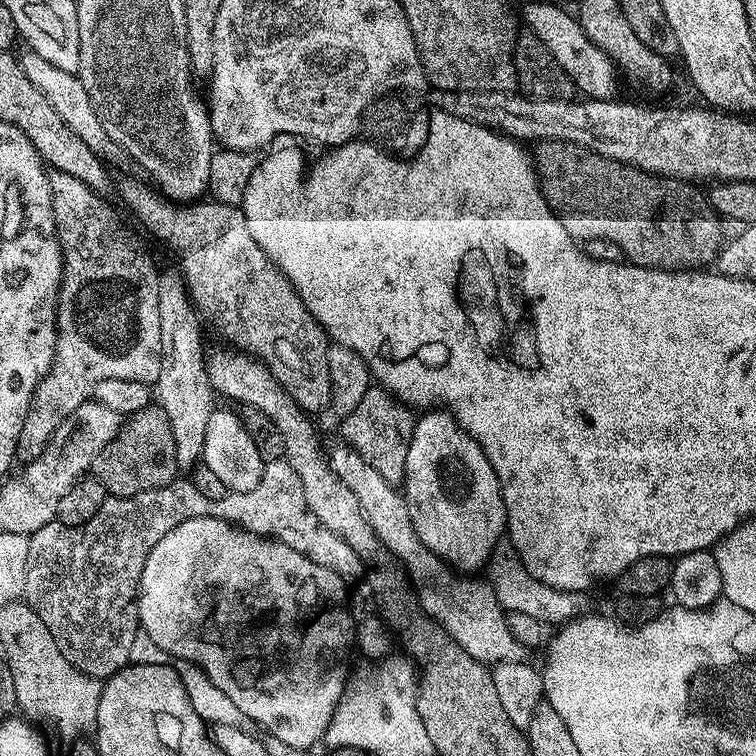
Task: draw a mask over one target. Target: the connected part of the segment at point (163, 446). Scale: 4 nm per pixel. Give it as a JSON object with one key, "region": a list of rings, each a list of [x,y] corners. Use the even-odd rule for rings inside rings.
{"region":[[[158,406],[138,410],[121,423],[120,432],[100,452],[94,465],[94,475],[102,482],[109,496],[133,496],[146,490],[158,490],[177,479],[174,454],[174,430],[170,418]]]}

